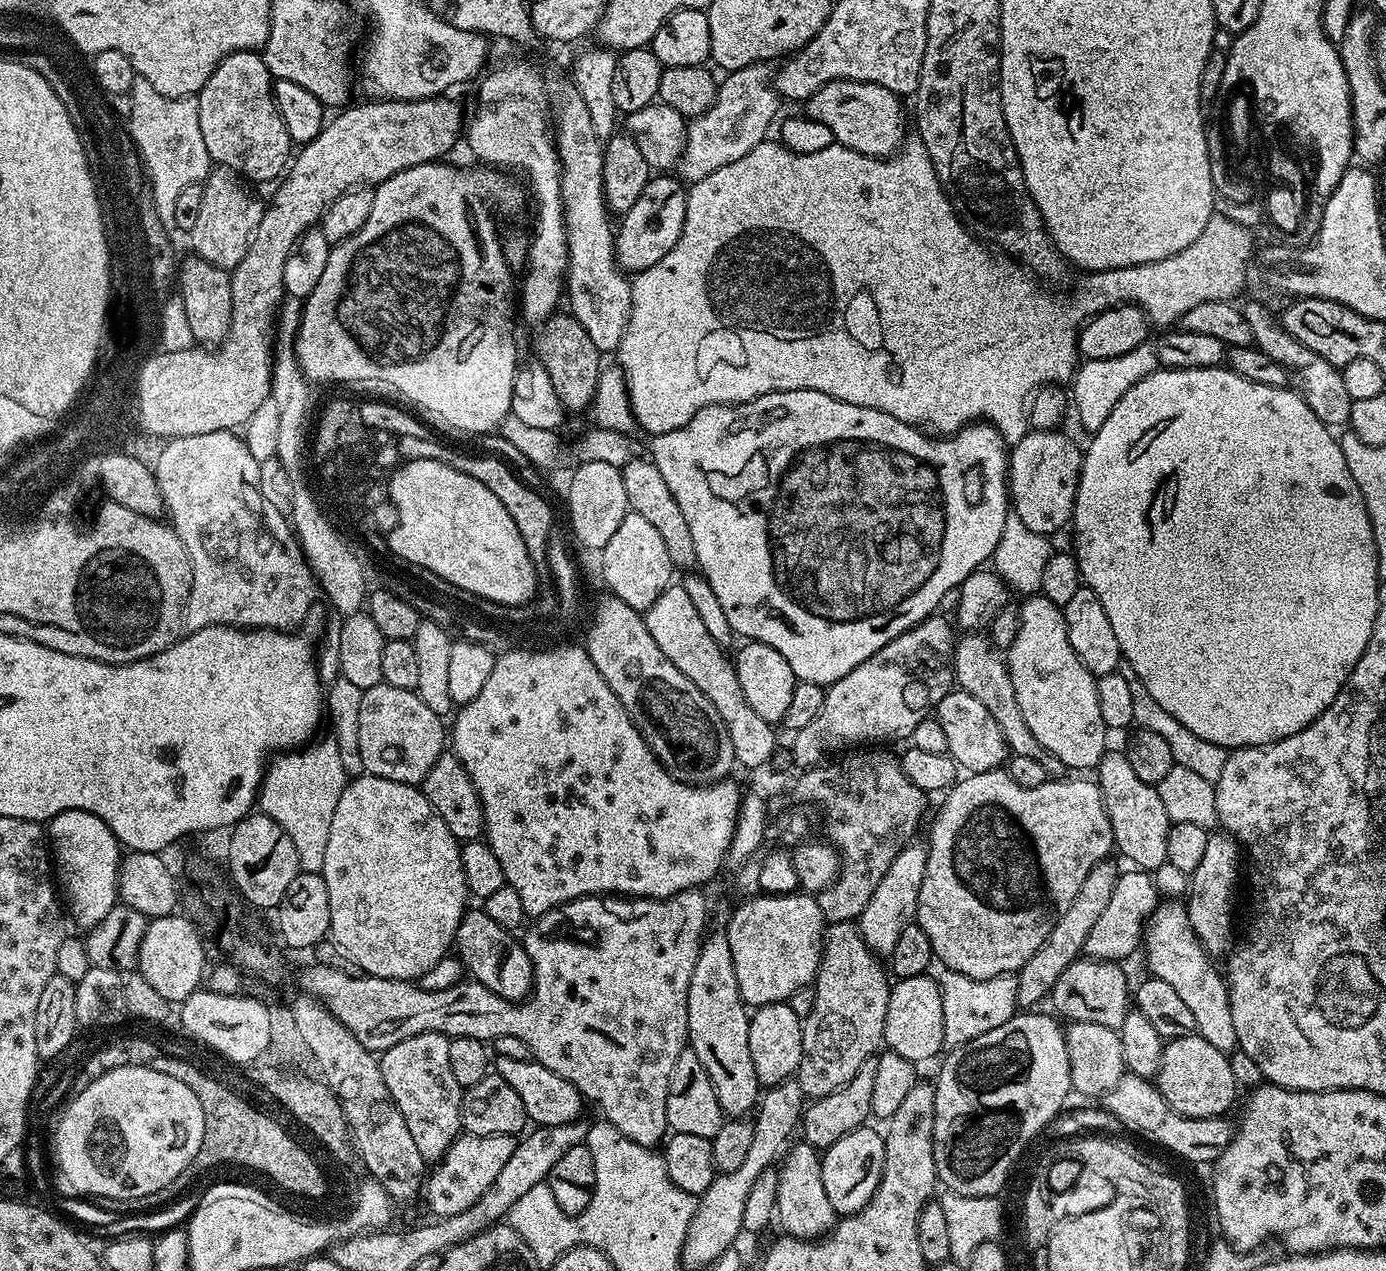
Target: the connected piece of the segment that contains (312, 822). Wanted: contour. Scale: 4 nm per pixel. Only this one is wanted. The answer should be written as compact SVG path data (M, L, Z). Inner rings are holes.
M335 739L319 740L299 750L285 750L271 757L264 780L260 784L258 808L264 815L274 818L274 822L278 822L278 826L282 826L286 834L290 834L290 842L294 842L294 850L298 850L301 869L306 872L323 873L326 842L330 838L330 822L334 822L334 810L338 807L338 798L342 798L342 790L348 784L350 777L346 774L346 770L342 770L342 754Z

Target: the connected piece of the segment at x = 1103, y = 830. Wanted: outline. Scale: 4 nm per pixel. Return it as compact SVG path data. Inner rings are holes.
M997 770L994 772L973 772L957 779L956 783L948 789L943 797L944 805L932 824L932 833L926 839L928 857L926 858L926 872L922 878L922 886L918 894L918 906L916 907L915 923L919 924L922 930L926 930L926 938L930 938L932 955L937 961L940 960L949 972L957 972L966 975L970 979L986 980L998 975L1008 973L1016 974L1024 963L1033 958L1038 949L1047 941L1049 934L1059 919L1066 914L1074 896L1078 894L1078 888L1090 874L1092 867L1107 861L1108 851L1113 851L1112 827L1110 818L1104 809L1100 786L1095 779L1068 780L1069 778L1049 778L1042 786L1035 790L1022 790L1018 782L1011 780L1007 771Z

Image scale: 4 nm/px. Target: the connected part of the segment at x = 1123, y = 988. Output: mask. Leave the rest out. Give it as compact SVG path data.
M1079 958L1073 961L1062 971L1050 993L1055 1011L1068 1022L1098 1022L1098 1026L1119 1030L1130 1009L1130 984L1128 988L1128 976L1120 968L1123 967L1111 960Z

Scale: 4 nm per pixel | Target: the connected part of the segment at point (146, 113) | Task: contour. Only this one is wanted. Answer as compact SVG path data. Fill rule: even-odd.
M139 78L132 86L136 89L133 131L143 145L139 159L150 181L150 195L156 213L162 226L168 230L173 227L174 198L178 198L186 186L205 181L210 171L206 142L202 142L202 126L198 126L198 106L191 96L166 98L166 94L158 94L150 82Z

